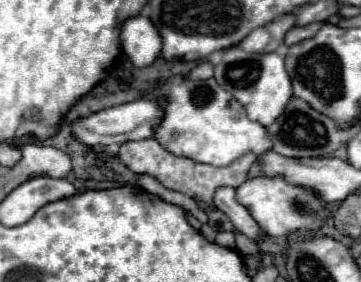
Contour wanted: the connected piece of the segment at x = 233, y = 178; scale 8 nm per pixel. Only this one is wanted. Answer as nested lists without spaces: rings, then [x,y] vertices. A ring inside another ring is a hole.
[[[141,140],[141,142],[125,142],[119,148],[119,160],[133,170],[135,174],[151,174],[155,176],[165,188],[169,190],[177,190],[183,192],[191,198],[199,198],[201,202],[205,202],[209,208],[215,210],[213,204],[213,194],[217,188],[221,186],[241,186],[247,180],[247,172],[251,168],[251,164],[257,160],[257,154],[247,152],[241,158],[237,158],[235,162],[231,162],[225,168],[215,168],[211,164],[199,164],[193,162],[191,158],[183,158],[183,156],[175,156],[171,154],[167,148],[163,148],[157,140]]]

